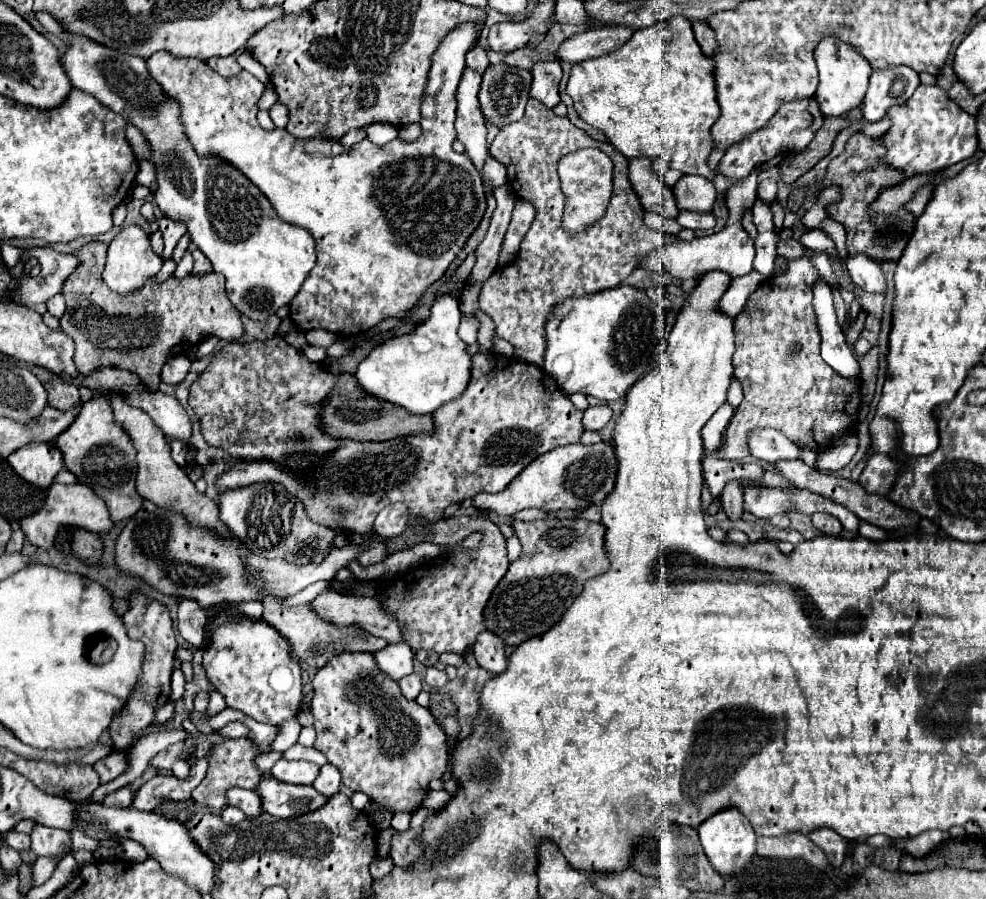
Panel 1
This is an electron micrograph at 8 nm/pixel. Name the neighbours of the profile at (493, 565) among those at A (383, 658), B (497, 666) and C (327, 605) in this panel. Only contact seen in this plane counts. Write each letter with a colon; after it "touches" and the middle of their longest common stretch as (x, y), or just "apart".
A: touches (409, 645)
B: touches (475, 639)
C: touches (382, 610)

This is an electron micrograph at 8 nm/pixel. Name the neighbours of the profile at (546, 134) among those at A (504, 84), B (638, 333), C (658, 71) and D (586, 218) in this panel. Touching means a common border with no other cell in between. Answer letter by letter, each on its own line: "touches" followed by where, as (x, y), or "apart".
A: touches (518, 119)
B: touches (557, 306)
C: touches (618, 150)
D: touches (563, 194)

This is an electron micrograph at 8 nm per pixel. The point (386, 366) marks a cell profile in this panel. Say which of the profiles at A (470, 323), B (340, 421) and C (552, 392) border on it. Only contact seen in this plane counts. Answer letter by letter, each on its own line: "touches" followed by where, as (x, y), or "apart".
A: touches (458, 332)
B: touches (386, 400)
C: touches (462, 391)

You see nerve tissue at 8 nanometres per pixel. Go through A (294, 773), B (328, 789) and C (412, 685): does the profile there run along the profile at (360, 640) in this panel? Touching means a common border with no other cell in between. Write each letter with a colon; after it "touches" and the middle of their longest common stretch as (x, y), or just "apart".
A: apart
B: apart
C: apart

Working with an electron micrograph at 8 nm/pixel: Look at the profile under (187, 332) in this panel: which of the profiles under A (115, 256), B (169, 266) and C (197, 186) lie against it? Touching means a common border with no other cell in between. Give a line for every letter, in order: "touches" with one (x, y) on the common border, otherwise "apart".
A: touches (109, 286)
B: touches (162, 281)
C: touches (226, 293)

